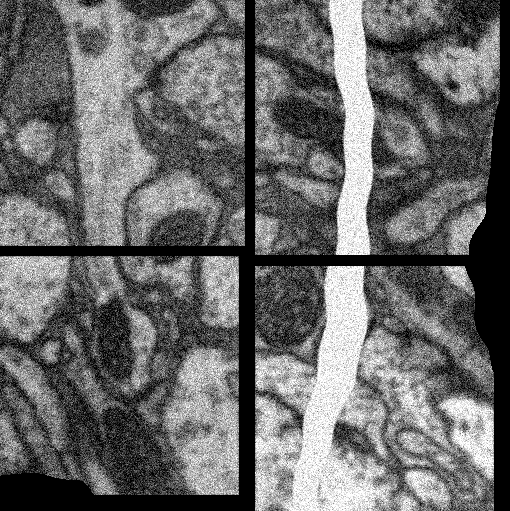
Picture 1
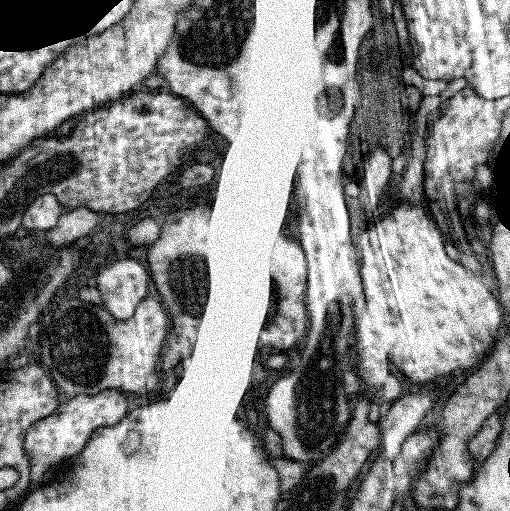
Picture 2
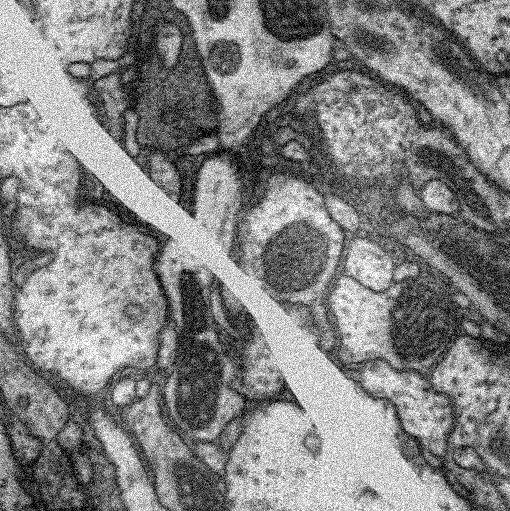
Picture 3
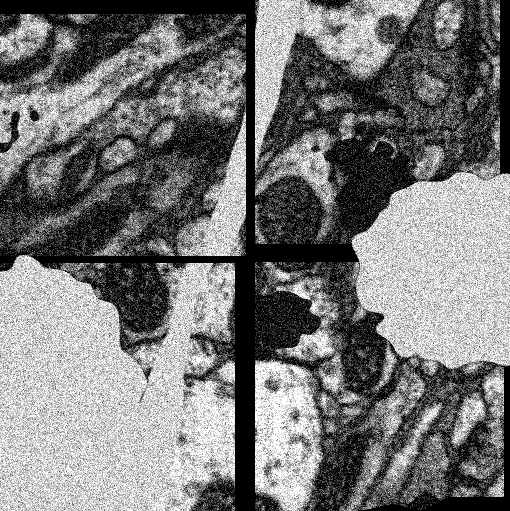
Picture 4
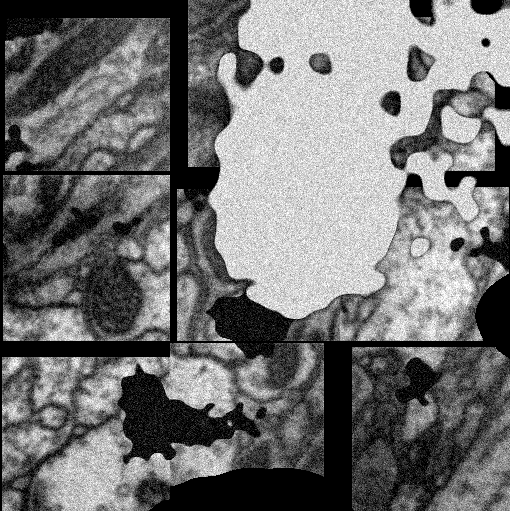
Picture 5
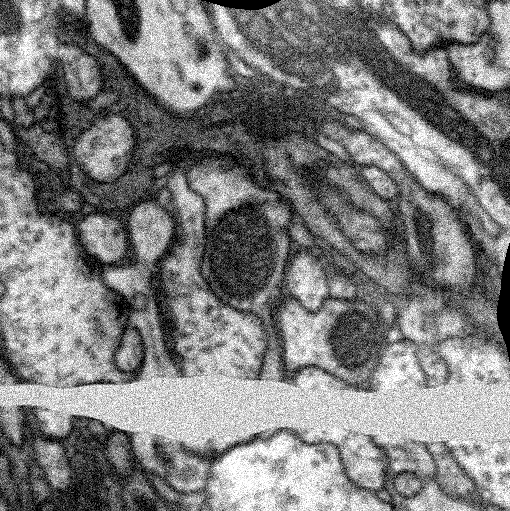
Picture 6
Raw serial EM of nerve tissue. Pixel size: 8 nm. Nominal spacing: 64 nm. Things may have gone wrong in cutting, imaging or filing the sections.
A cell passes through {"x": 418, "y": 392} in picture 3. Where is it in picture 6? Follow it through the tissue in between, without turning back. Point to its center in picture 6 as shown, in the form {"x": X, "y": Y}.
{"x": 364, "y": 462}

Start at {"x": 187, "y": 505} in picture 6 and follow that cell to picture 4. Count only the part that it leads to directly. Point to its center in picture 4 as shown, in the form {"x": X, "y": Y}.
{"x": 328, "y": 403}

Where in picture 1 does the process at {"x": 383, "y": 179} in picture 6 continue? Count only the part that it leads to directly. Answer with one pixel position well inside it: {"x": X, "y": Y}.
{"x": 321, "y": 165}

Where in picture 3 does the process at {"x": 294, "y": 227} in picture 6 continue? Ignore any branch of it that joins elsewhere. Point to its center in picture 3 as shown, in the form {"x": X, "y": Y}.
{"x": 343, "y": 214}

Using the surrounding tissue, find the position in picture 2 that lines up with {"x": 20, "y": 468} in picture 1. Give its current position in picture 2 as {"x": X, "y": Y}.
{"x": 419, "y": 503}

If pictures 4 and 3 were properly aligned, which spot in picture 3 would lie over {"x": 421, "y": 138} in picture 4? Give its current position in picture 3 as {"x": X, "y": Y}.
{"x": 177, "y": 162}

